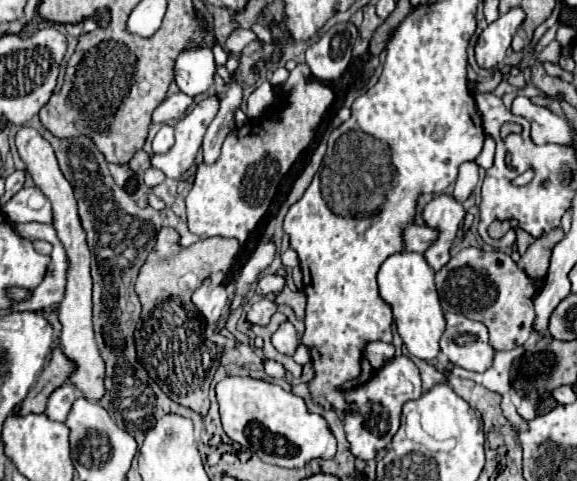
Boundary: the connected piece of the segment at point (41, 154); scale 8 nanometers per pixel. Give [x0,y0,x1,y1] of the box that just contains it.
[16,128,104,400]

